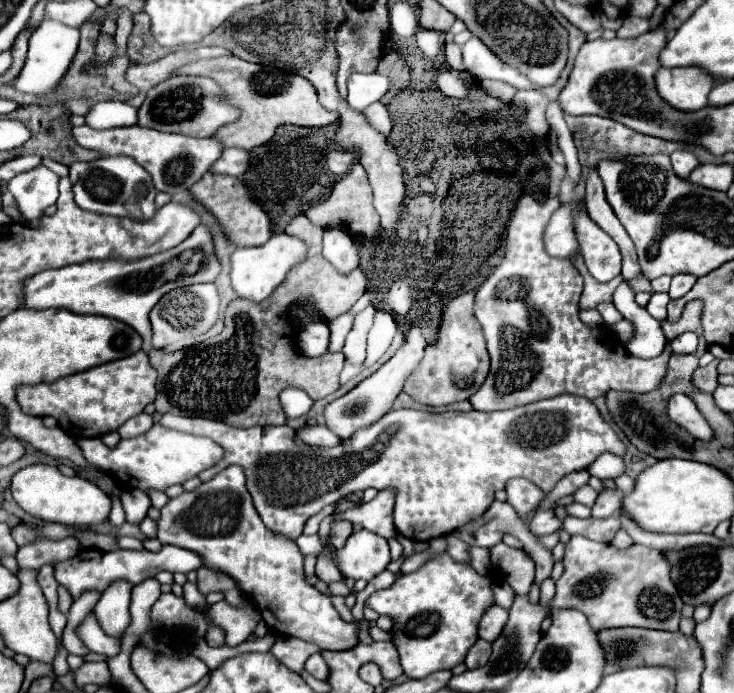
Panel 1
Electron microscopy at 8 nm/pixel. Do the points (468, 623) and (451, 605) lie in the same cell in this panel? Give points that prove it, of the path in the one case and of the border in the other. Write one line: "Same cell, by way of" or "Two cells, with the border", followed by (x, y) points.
Same cell, by way of (463, 611)

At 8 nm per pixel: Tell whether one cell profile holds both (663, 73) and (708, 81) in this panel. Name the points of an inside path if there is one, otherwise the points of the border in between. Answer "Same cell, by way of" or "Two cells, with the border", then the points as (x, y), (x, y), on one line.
Same cell, by way of (670, 92), (701, 86)

